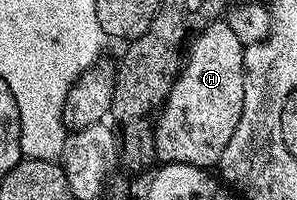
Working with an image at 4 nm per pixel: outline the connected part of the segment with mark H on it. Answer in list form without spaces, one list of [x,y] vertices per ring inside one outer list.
[[[223,19],[212,21],[188,48],[181,74],[171,87],[165,106],[155,118],[153,134],[157,161],[212,170],[220,162],[239,115],[243,115],[245,46]]]

